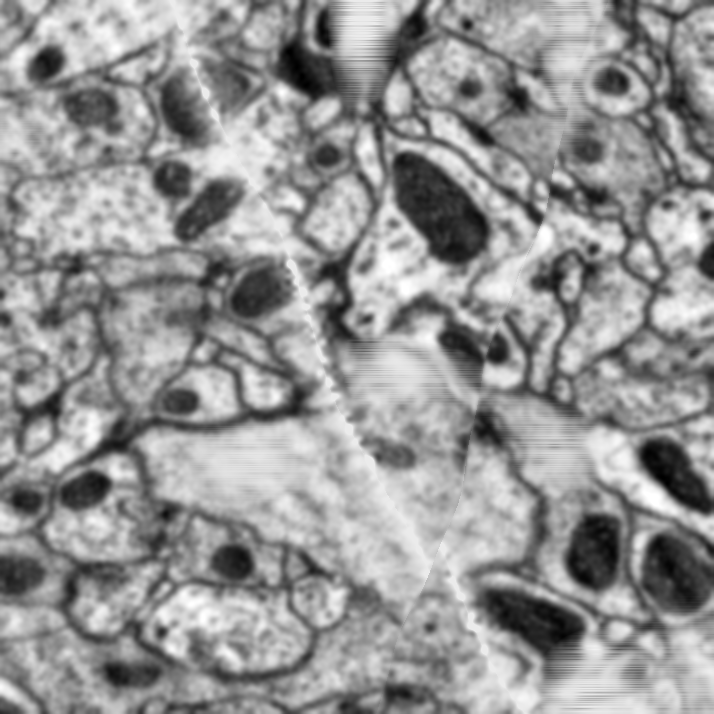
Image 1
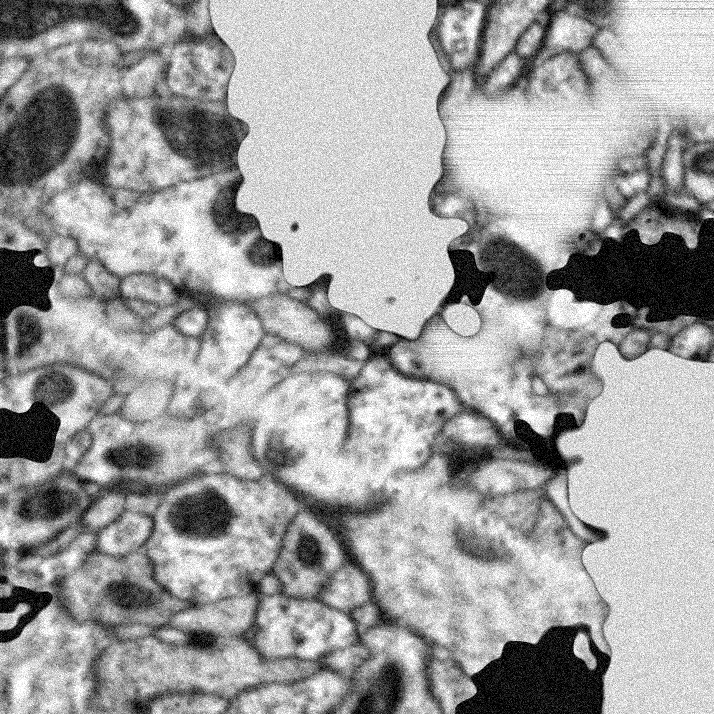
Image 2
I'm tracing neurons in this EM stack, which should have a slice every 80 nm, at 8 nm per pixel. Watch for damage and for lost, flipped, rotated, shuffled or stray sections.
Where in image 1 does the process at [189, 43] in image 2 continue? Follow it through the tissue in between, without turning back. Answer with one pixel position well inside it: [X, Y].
[138, 71]

